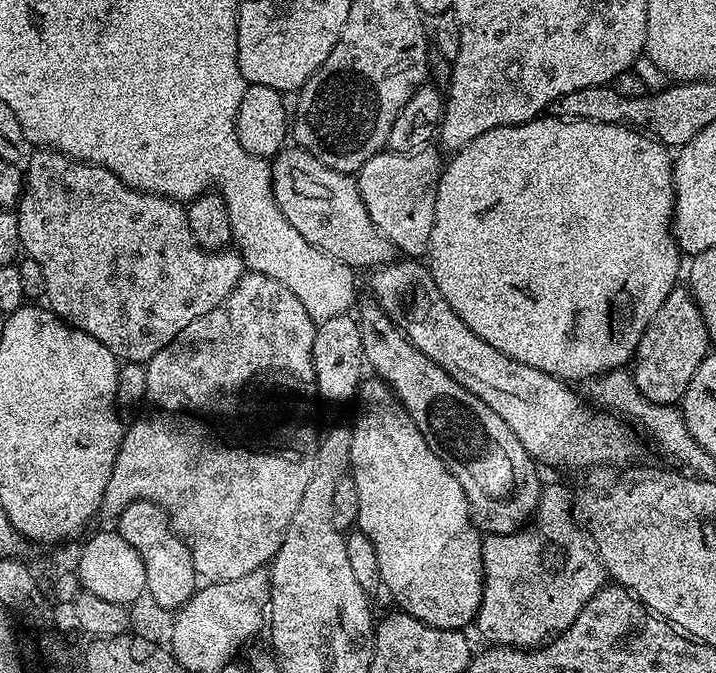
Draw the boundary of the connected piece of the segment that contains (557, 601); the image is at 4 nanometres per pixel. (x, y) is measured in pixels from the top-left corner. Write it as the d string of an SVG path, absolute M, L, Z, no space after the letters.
M560 484L543 485L534 515L520 531L497 536L488 534L483 541L484 593L474 624L493 645L526 649L543 645L567 630L586 602L590 602L590 598L605 587L604 565L574 515L570 492L568 496L567 490Z

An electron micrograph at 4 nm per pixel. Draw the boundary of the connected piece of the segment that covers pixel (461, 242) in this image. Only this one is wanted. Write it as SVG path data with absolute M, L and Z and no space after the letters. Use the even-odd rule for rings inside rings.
M541 114L524 124L507 124L486 130L486 134L478 134L478 138L474 138L465 148L458 149L451 159L449 164L447 161L443 165L440 174L436 191L436 221L426 256L432 259L430 271L434 282L442 298L450 302L454 314L458 314L458 318L462 318L462 322L466 322L474 334L490 342L494 350L502 350L502 354L518 362L526 362L526 366L534 366L565 382L588 382L604 372L614 372L627 365L636 355L640 333L648 329L656 310L674 291L675 284L672 283L682 276L682 253L674 235L676 187L672 185L673 153L659 140L643 131L629 128L627 124L561 120L558 116ZM631 308L636 308L636 320L630 321L628 328L621 330L620 348L616 348L615 338L608 333L608 323L615 312L628 312Z

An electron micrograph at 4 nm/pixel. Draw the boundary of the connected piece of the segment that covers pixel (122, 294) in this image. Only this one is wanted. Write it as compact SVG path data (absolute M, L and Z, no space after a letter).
M41 148L33 151L27 157L26 165L22 172L22 191L18 201L18 207L15 209L18 218L18 238L23 255L29 260L38 262L42 266L42 275L46 277L46 290L44 296L50 305L51 311L66 324L71 324L73 328L82 330L90 334L90 338L98 338L106 350L110 350L116 356L117 361L130 364L147 365L158 350L170 346L194 318L202 318L202 314L210 314L214 306L218 306L238 286L240 279L246 275L244 259L240 257L236 250L212 250L205 251L194 242L194 234L190 232L190 222L188 214L183 203L174 201L168 196L155 196L149 192L140 192L137 188L126 186L110 170L106 170L102 164L85 164L82 160L71 160L69 156L63 156L61 152L54 152L50 148Z

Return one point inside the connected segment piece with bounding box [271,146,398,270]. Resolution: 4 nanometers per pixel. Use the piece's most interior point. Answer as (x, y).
(325, 206)

